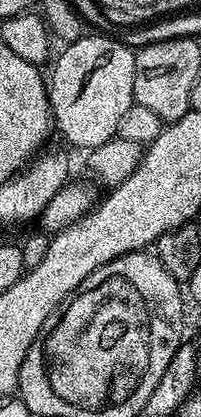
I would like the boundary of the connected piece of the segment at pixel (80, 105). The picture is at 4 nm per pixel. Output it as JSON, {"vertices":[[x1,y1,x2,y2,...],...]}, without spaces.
{"vertices":[[89,32,77,41,66,45,61,55,56,55,52,63,53,75,48,75,49,106,53,109,53,121,56,133,62,134,73,146,82,152,99,148,99,144,107,144,107,140,117,137,119,120,123,120,127,108,135,105,133,89,135,88,135,53,124,46,116,37,104,38,101,32]]}

